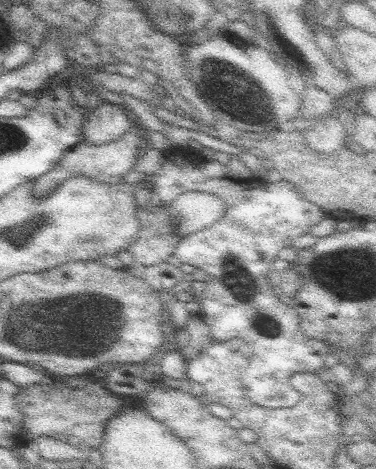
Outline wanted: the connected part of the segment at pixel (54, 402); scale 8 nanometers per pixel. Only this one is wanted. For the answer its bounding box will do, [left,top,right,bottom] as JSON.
[17,379,127,453]

